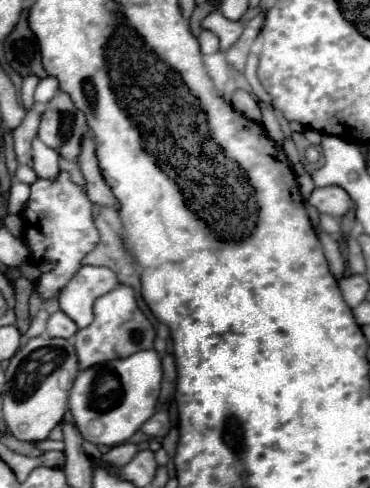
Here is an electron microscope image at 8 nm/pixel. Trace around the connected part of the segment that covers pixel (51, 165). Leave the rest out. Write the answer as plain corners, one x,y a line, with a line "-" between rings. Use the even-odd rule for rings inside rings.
34,139
32,143
32,159
34,159
34,171
40,179
56,179
56,175
60,175
56,151
46,147
38,139

